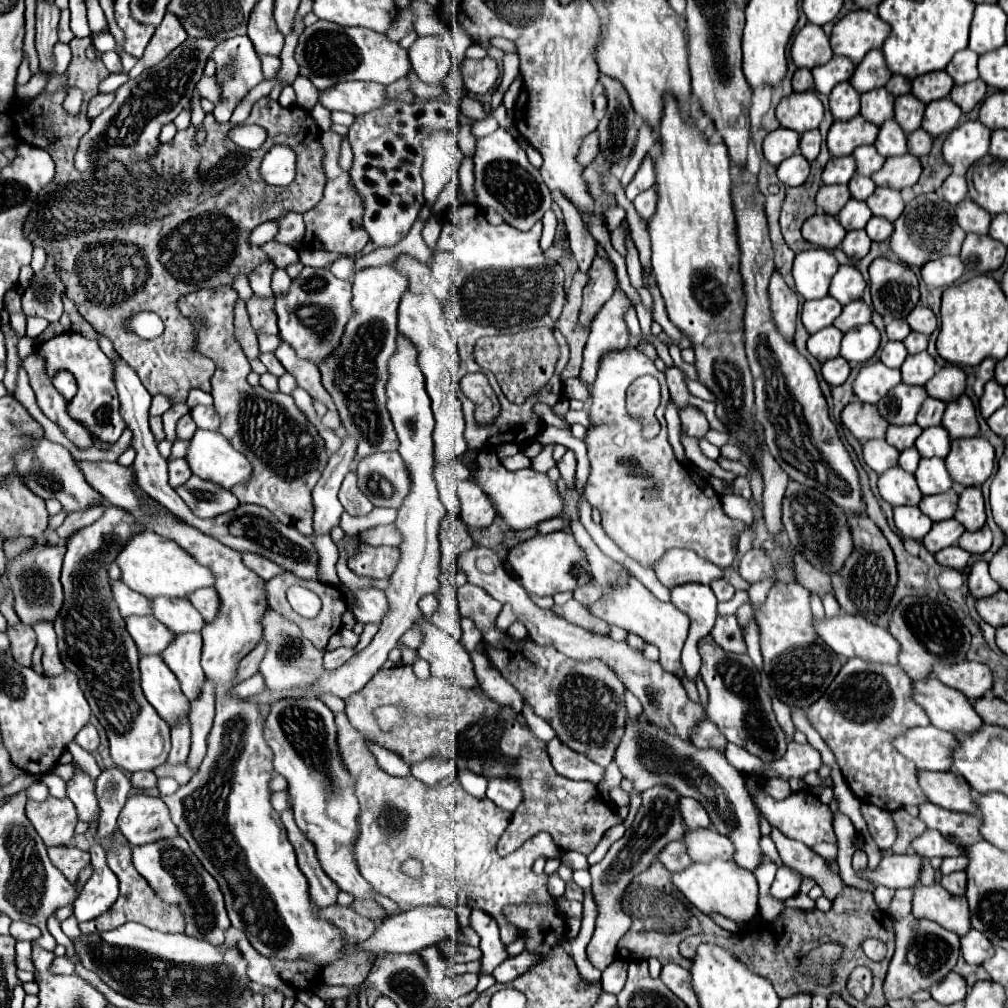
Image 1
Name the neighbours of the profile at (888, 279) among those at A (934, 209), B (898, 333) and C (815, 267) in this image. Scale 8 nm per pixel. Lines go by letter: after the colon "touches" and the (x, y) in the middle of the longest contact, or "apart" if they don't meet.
A: touches (901, 262)
B: touches (895, 319)
C: apart

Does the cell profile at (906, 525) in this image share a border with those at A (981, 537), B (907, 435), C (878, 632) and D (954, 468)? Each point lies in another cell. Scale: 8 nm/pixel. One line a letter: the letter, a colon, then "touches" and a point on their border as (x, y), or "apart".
A: apart
B: apart
C: apart
D: apart

